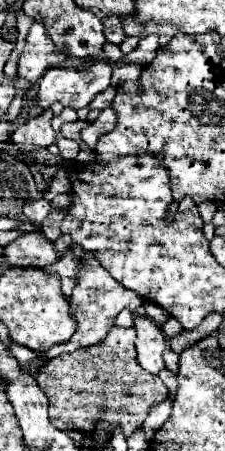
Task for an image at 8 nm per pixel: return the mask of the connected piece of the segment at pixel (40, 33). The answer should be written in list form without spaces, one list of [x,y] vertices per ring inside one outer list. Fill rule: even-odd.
[[[35,22],[29,28],[25,50],[19,56],[17,64],[17,76],[25,78],[31,84],[37,84],[39,78],[45,74],[45,70],[61,66],[65,62],[67,54],[65,50],[55,52],[53,42],[49,42],[49,36],[45,34],[45,26]]]

